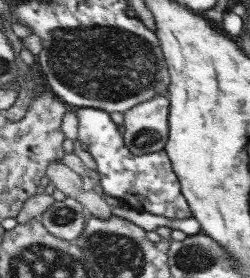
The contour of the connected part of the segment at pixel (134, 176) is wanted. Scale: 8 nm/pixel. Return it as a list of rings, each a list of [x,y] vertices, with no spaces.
[[[94,107],[77,108],[79,118],[79,138],[83,147],[96,160],[98,179],[104,193],[119,198],[138,212],[158,214],[168,219],[185,219],[192,217],[186,198],[182,196],[180,180],[170,168],[170,157],[165,150],[148,154],[134,154],[125,145],[122,128],[110,118],[109,112]]]

